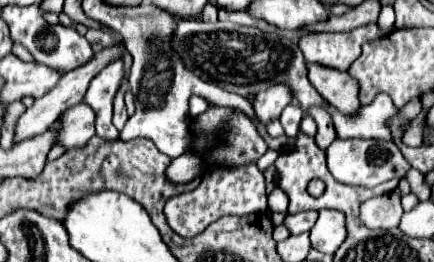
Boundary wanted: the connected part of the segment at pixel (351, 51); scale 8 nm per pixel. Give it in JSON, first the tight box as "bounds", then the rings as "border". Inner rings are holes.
{"bounds":[300,24,382,70],"border":[[[366,24],[350,32],[310,32],[300,38],[300,50],[306,62],[348,70],[360,56],[362,44],[376,38],[382,38],[376,24]]]}

